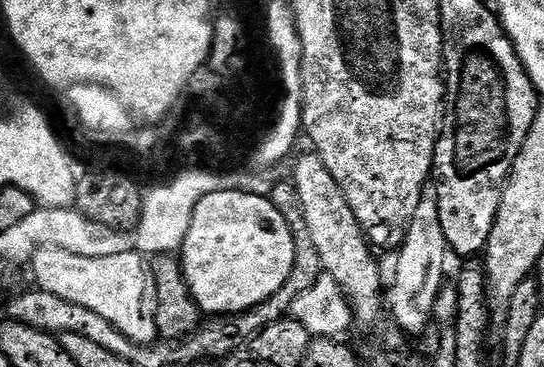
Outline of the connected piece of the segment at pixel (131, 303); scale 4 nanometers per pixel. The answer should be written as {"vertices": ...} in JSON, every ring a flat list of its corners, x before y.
{"vertices":[[47,247,32,258,32,275,36,278,35,286,42,291,49,291,66,301,74,301,86,309,94,309,98,317,106,317,130,341,152,345,157,342,156,314,158,313,158,293,154,289,154,277,149,260,135,249,118,253,118,257,78,257,78,253,66,253,62,249]]}

